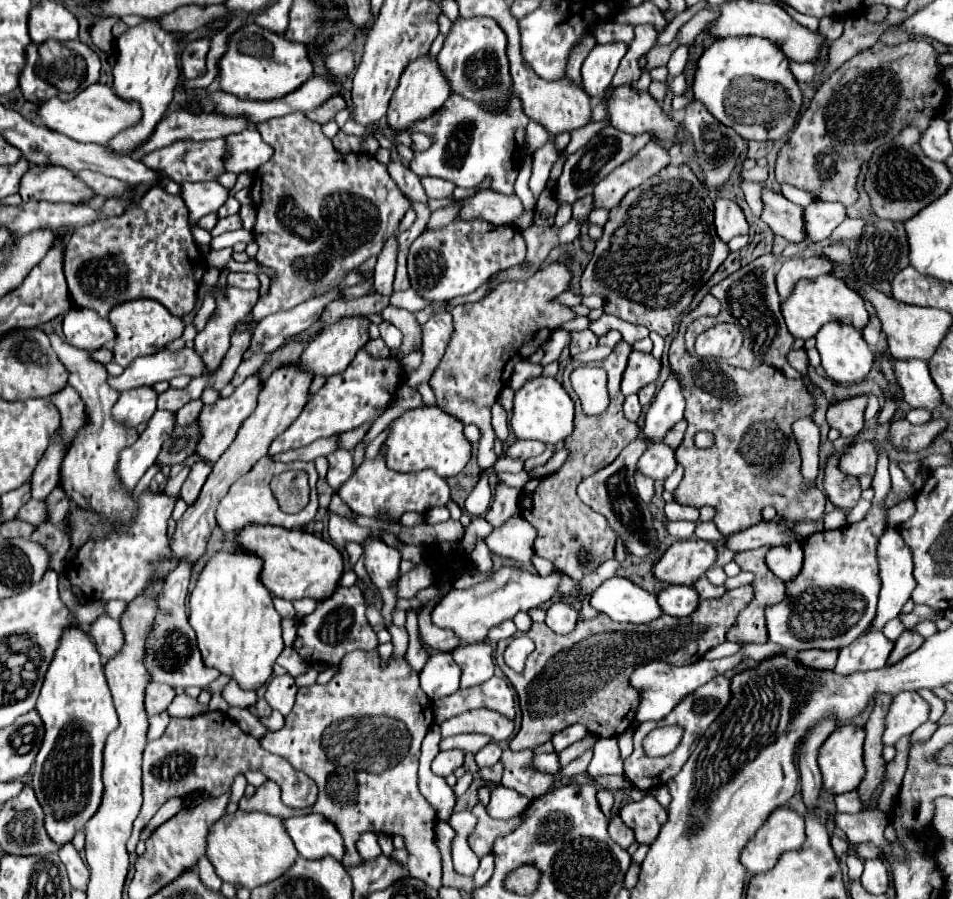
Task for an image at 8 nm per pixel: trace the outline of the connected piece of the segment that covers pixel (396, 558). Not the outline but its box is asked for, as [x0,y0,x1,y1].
[362,537,402,627]

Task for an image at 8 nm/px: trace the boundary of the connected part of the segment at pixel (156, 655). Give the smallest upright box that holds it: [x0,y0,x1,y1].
[146,563,220,689]

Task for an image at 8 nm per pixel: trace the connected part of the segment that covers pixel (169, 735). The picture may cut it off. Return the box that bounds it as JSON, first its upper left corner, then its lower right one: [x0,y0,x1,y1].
[128,711,318,853]

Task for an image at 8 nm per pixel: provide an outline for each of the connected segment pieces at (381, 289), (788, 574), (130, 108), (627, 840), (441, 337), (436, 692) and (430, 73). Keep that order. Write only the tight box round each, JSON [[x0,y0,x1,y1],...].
[[374,235,396,295],[766,543,802,581],[38,83,140,145],[610,815,634,849],[406,313,452,389],[420,653,460,701],[388,55,450,133]]

